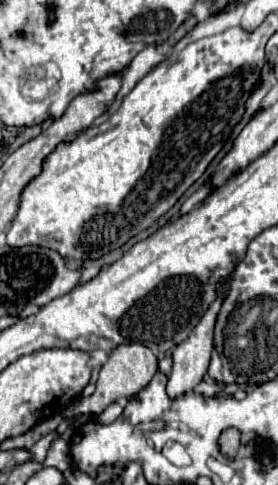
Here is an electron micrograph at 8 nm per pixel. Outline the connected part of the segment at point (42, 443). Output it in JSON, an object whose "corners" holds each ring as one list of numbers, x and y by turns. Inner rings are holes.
{"corners":[[51,432,51,434,45,435,35,444,35,446,33,446,33,448,31,448,31,453,38,463,44,462,51,442,53,442,55,438,61,438,61,434,59,434,59,432]]}

